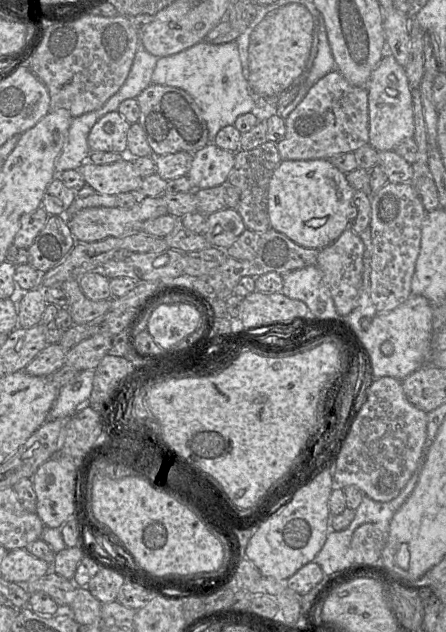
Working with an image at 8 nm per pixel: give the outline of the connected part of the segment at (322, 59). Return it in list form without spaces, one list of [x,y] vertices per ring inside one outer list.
[[[319,16],[319,36],[318,36],[318,53],[313,62],[312,68],[305,74],[305,79],[302,82],[301,89],[299,90],[295,99],[282,111],[281,115],[284,119],[298,106],[304,99],[309,89],[322,77],[336,68],[335,60],[329,45],[327,30],[324,18]]]

